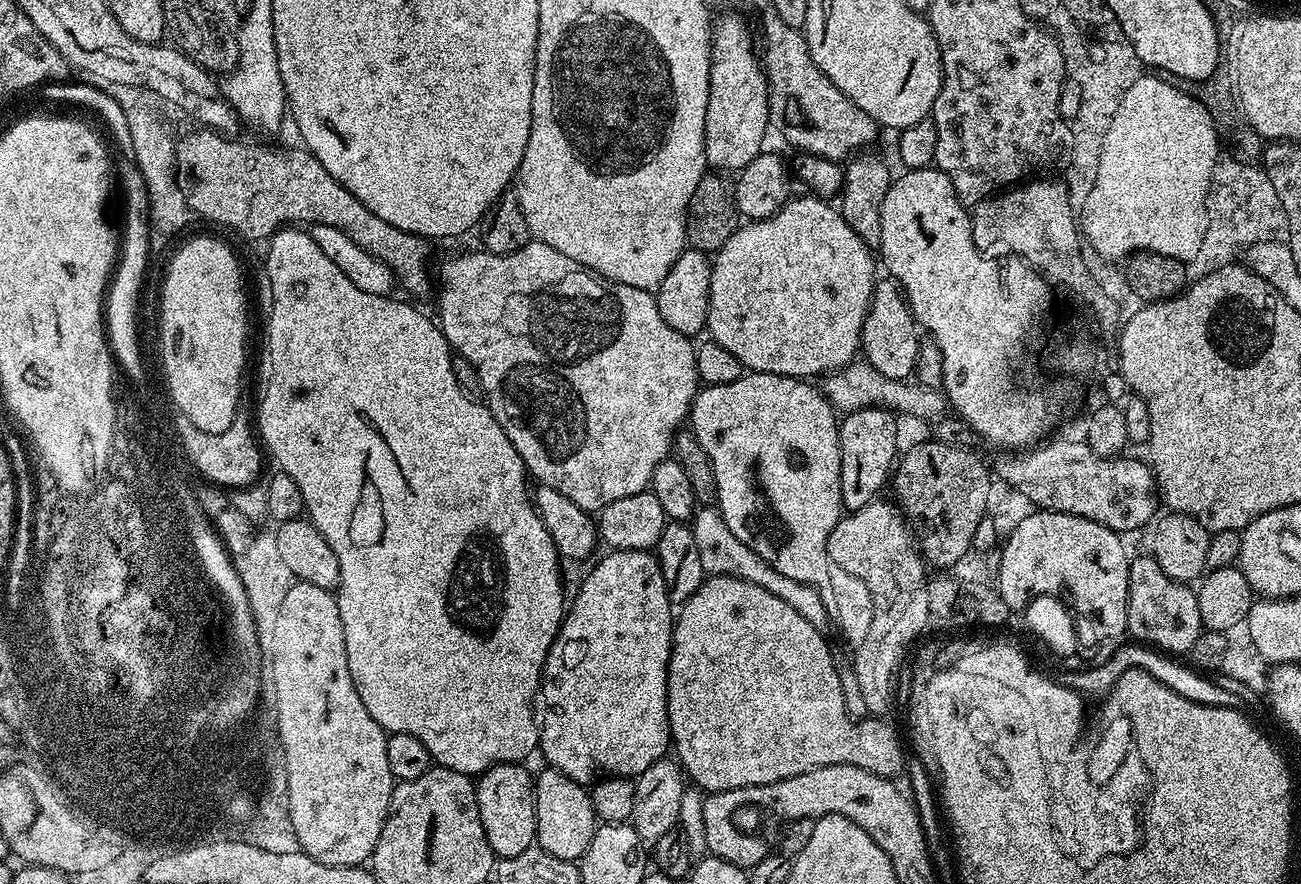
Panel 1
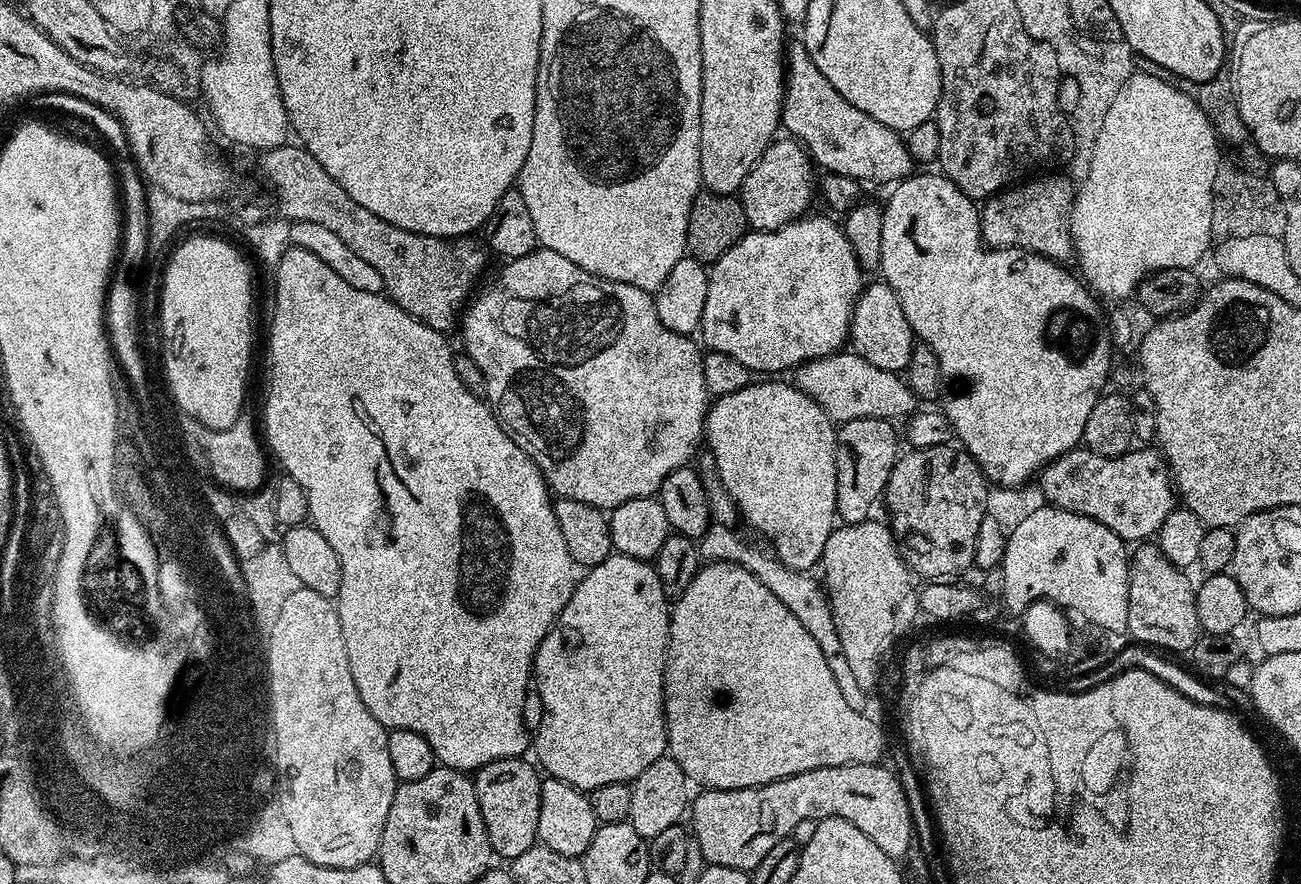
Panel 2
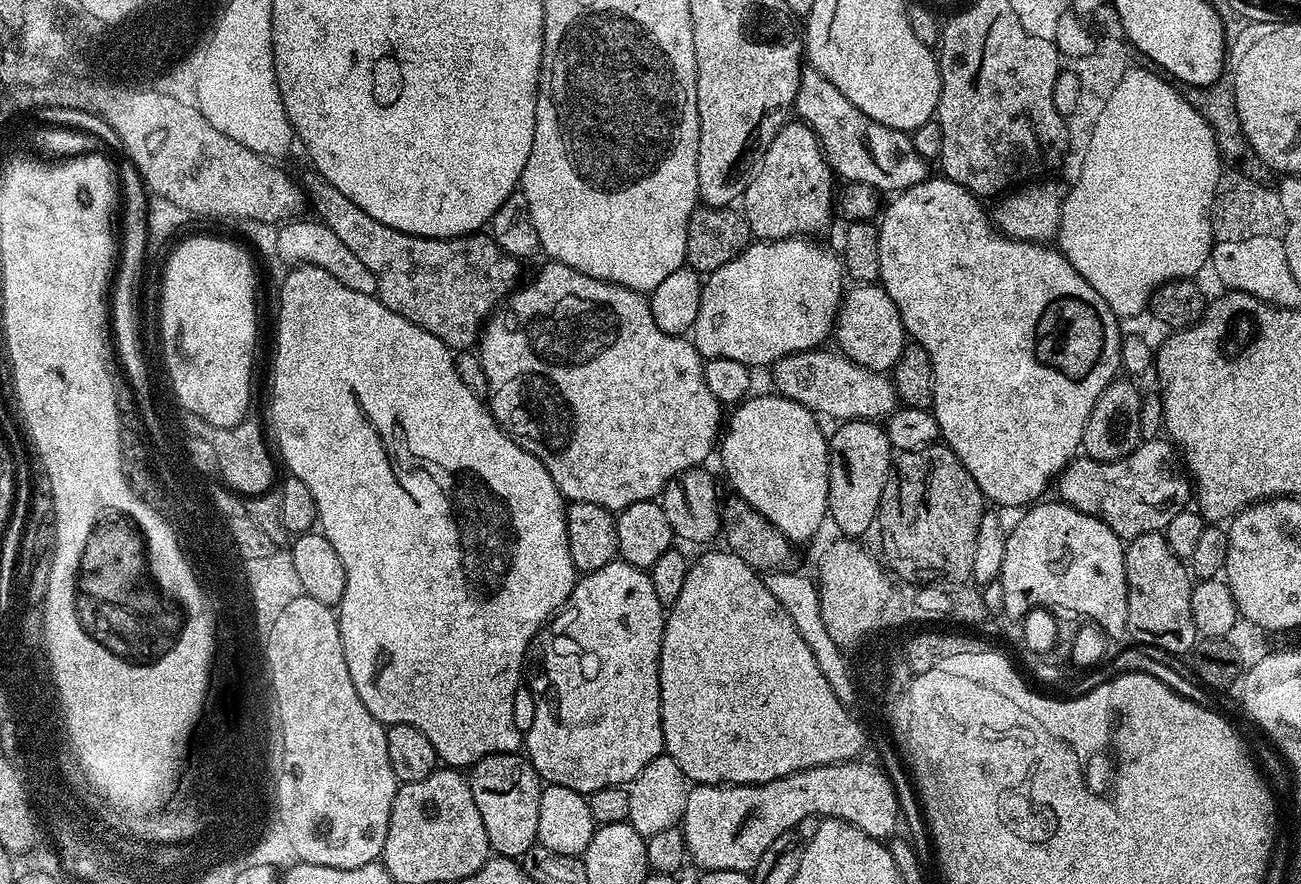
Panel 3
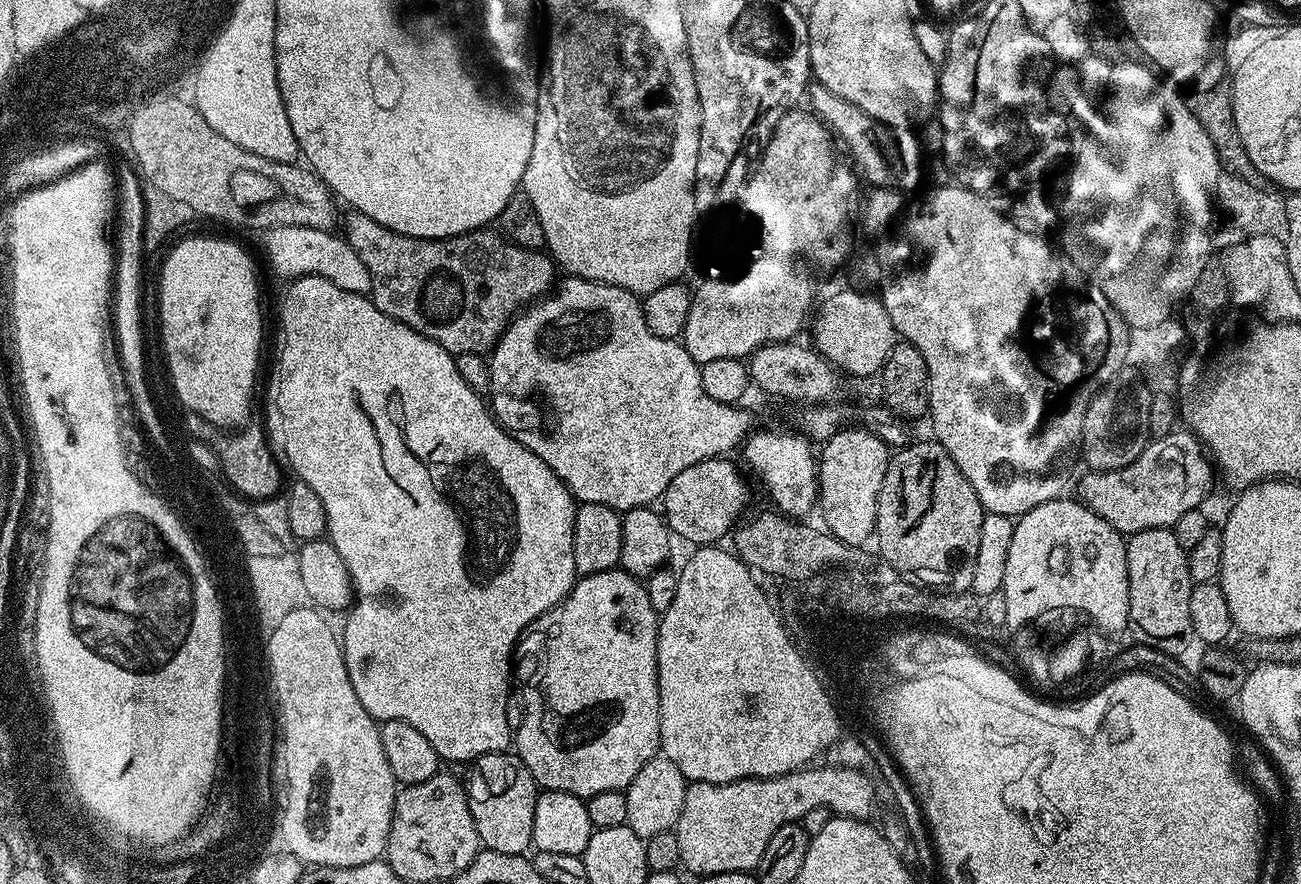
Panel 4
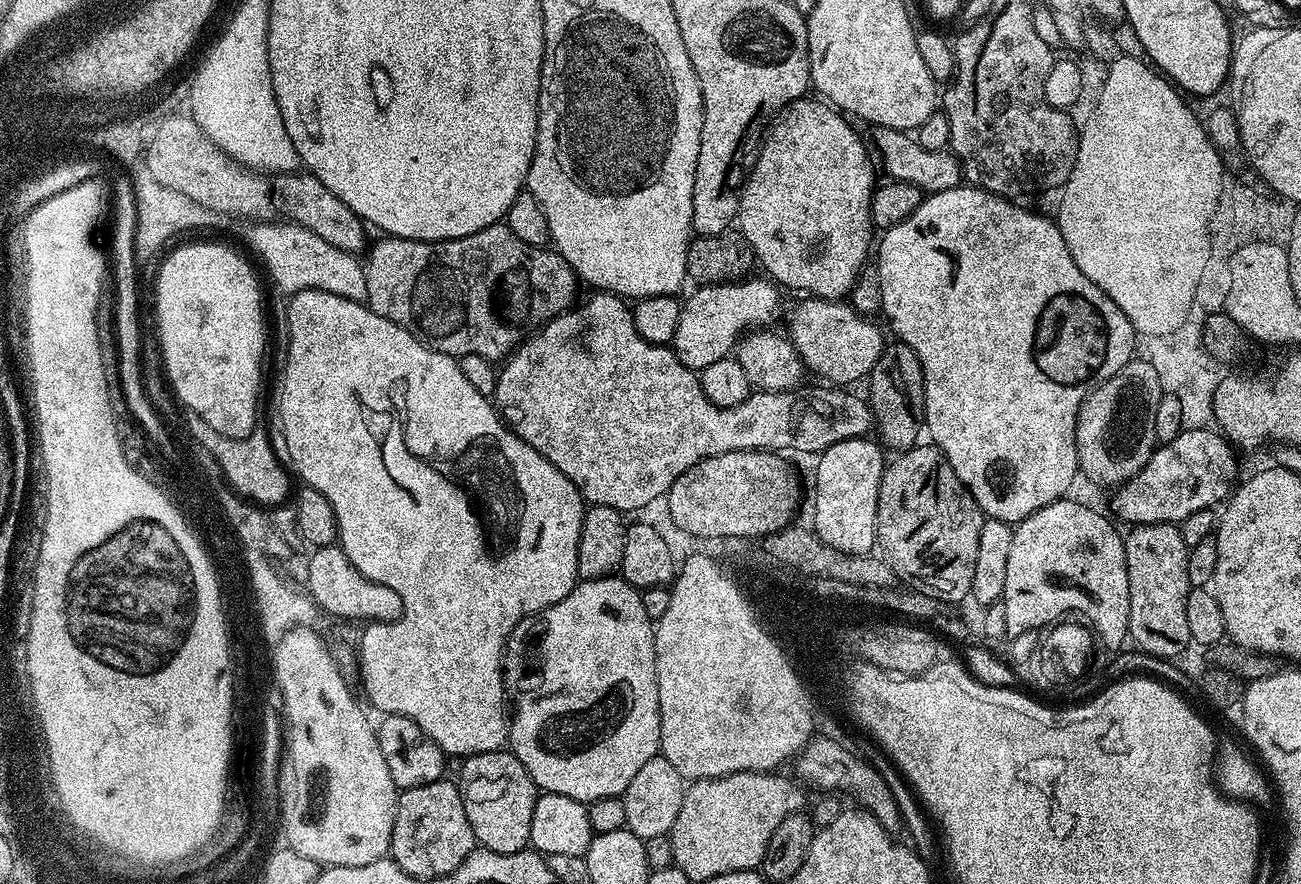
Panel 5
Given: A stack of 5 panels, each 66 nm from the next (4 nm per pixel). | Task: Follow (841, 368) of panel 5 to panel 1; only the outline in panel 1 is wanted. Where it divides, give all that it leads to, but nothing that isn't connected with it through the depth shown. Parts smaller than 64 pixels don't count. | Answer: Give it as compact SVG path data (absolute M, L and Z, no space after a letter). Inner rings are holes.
M891 278L877 279L876 289L872 292L872 301L864 323L863 359L870 366L874 366L874 370L878 370L878 374L886 374L886 378L909 379L916 370L918 346L921 339L916 319L912 317L912 312L904 297L903 288Z

